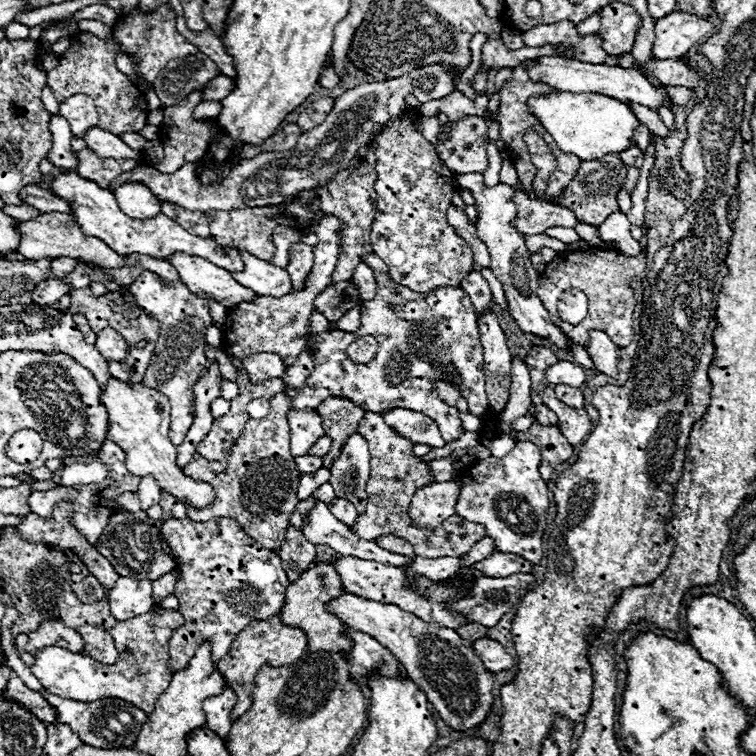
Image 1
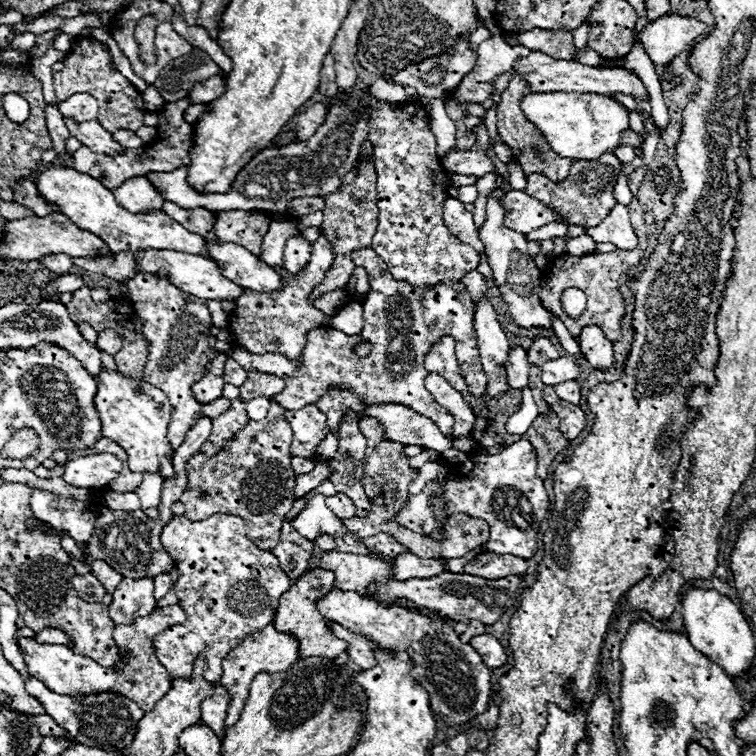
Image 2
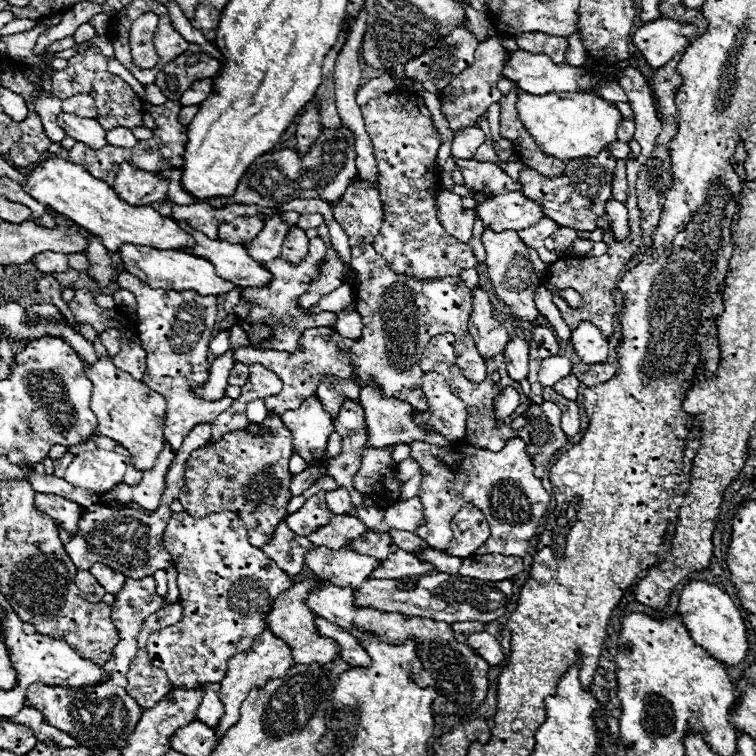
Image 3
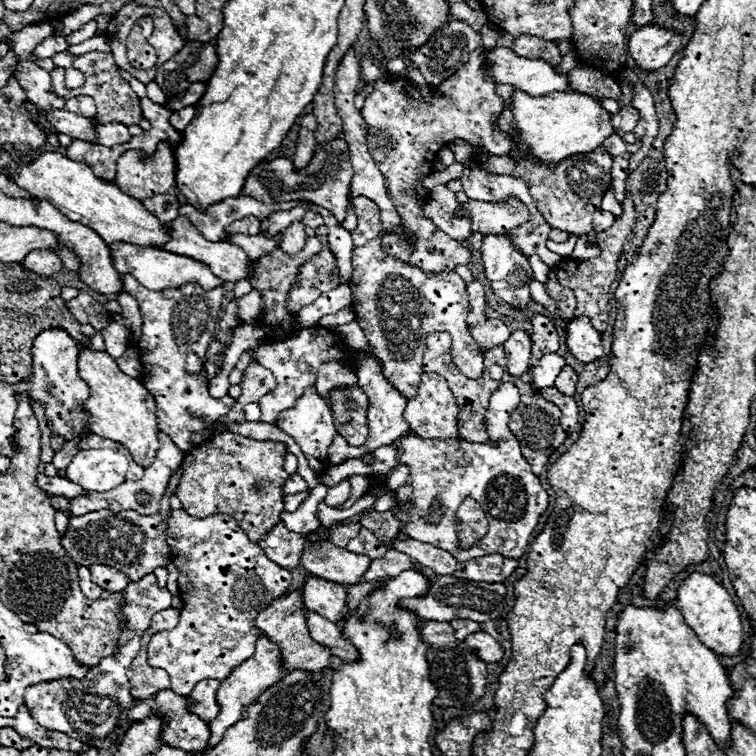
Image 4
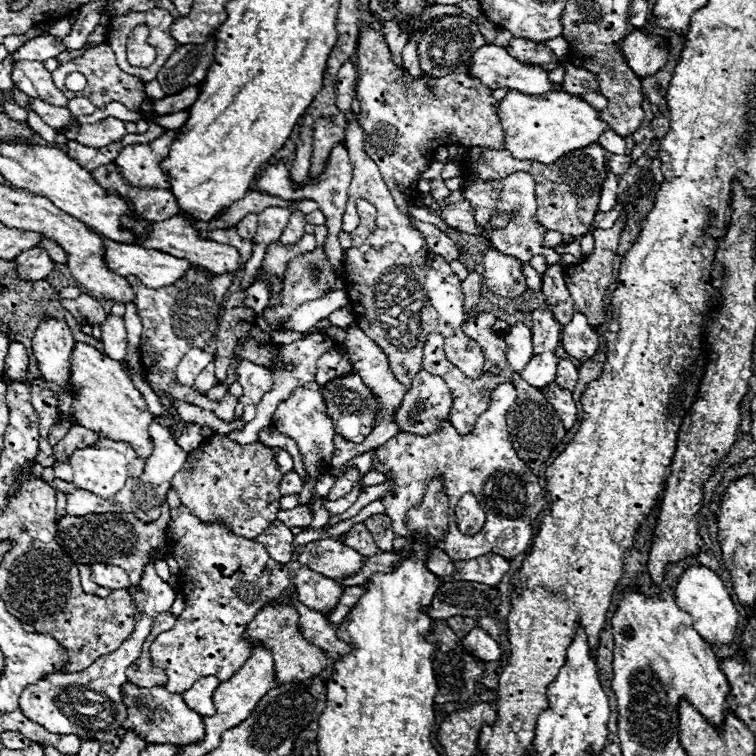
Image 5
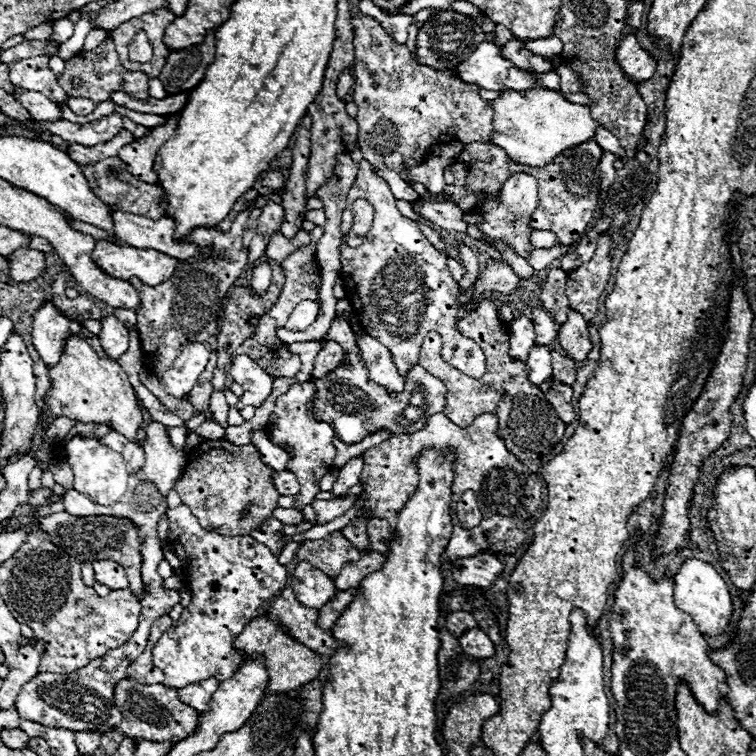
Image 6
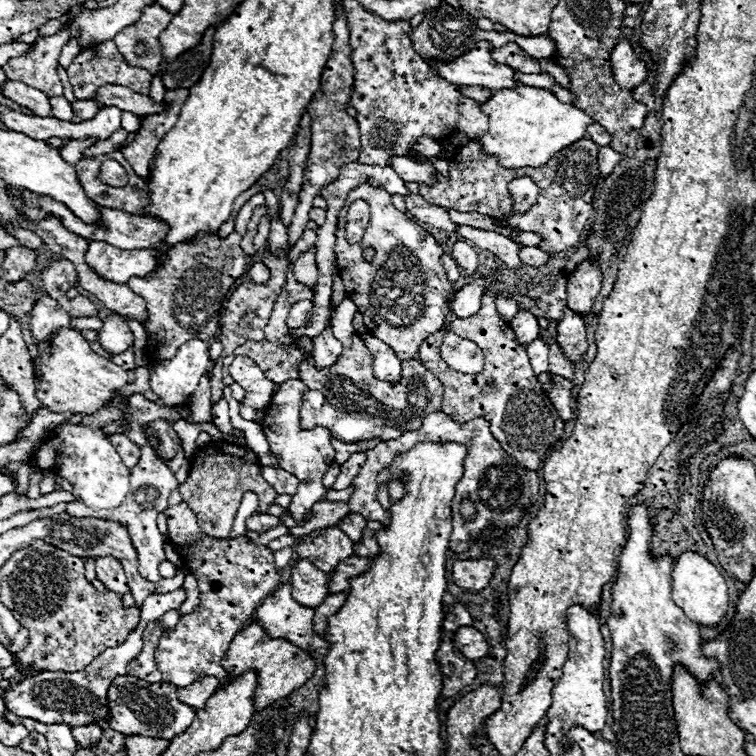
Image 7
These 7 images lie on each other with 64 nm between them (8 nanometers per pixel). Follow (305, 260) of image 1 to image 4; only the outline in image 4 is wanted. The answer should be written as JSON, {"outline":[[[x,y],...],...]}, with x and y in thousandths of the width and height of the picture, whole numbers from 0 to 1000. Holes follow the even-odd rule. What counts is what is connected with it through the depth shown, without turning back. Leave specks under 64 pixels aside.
{"outline":[[[389,294],[384,296],[376,307],[373,307],[373,323],[370,328],[378,333],[378,336],[392,336],[402,328],[405,323],[405,310],[402,310],[402,296],[399,294]]]}

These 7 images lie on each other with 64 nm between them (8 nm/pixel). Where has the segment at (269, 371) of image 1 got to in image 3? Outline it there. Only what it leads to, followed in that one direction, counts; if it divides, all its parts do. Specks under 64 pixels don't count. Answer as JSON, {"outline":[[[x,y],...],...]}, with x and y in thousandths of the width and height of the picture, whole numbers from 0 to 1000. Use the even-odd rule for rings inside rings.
{"outline":[[[492,323],[466,328],[463,349],[474,360],[474,370],[479,373],[476,378],[471,378],[471,397],[468,397],[471,410],[476,413],[479,426],[481,426],[476,450],[437,447],[437,452],[429,452],[429,434],[407,434],[399,439],[397,458],[392,460],[389,468],[368,466],[368,463],[336,463],[336,460],[315,460],[310,466],[312,479],[320,479],[325,484],[344,481],[344,484],[354,487],[357,492],[365,492],[365,497],[370,497],[376,513],[370,521],[352,526],[354,542],[365,542],[368,548],[373,548],[378,542],[392,542],[407,524],[418,524],[418,513],[429,497],[450,497],[450,500],[471,503],[471,508],[476,508],[476,513],[481,513],[481,503],[492,503],[492,508],[497,508],[508,519],[508,524],[534,529],[545,540],[563,545],[566,532],[558,519],[561,489],[556,487],[556,474],[558,474],[558,466],[561,466],[563,455],[569,452],[569,447],[577,442],[587,442],[587,439],[598,439],[603,444],[603,452],[606,452],[603,474],[608,479],[608,489],[611,489],[614,500],[624,503],[627,508],[635,508],[643,503],[643,481],[630,463],[624,442],[619,439],[619,423],[622,423],[622,413],[624,413],[624,386],[606,365],[590,365],[590,368],[558,370],[558,373],[540,368],[540,365],[524,365],[513,354],[513,347],[492,328]]]}

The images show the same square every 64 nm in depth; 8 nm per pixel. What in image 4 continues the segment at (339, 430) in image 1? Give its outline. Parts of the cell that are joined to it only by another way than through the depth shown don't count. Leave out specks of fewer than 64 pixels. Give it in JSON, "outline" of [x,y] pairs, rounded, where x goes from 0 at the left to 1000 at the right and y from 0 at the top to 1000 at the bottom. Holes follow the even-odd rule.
{"outline":[[[437,479],[423,487],[421,503],[418,503],[418,516],[431,529],[442,513],[460,513],[460,508],[471,508],[471,505],[474,505],[474,500],[466,489],[458,489],[450,479]]]}

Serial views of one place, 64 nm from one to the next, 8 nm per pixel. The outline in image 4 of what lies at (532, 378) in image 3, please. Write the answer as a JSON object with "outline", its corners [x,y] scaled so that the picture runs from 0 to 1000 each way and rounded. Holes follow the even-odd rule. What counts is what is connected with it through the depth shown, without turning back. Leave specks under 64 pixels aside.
{"outline":[[[709,415],[704,421],[701,452],[704,452],[701,484],[709,481],[709,476],[714,476],[714,471],[720,471],[725,466],[738,466],[738,460],[741,460],[741,442],[738,442],[733,426],[725,418]]]}

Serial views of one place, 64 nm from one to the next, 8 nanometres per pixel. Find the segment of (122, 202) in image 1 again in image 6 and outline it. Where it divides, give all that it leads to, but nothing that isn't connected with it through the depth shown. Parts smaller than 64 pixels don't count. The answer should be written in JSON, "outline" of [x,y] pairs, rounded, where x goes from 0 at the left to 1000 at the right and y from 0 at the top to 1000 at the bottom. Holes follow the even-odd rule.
{"outline":[[[225,159],[220,167],[198,169],[185,185],[164,193],[156,201],[156,209],[169,220],[169,228],[193,243],[212,243],[209,230],[204,225],[204,212],[209,198],[222,188],[228,175],[233,172],[233,159]]]}

